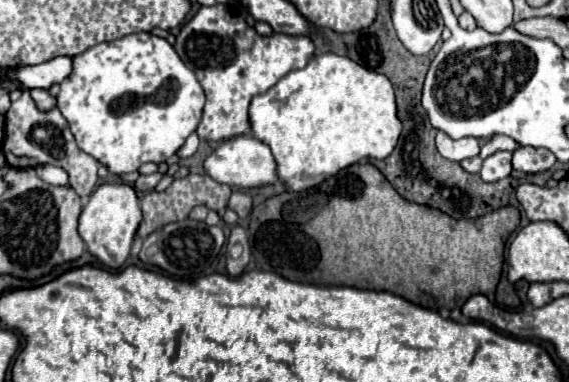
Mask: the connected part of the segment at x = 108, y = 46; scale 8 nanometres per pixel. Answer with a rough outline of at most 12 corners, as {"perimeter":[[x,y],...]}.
{"perimeter":[[147,32],[73,56],[57,108],[113,174],[165,162],[205,94]]}

